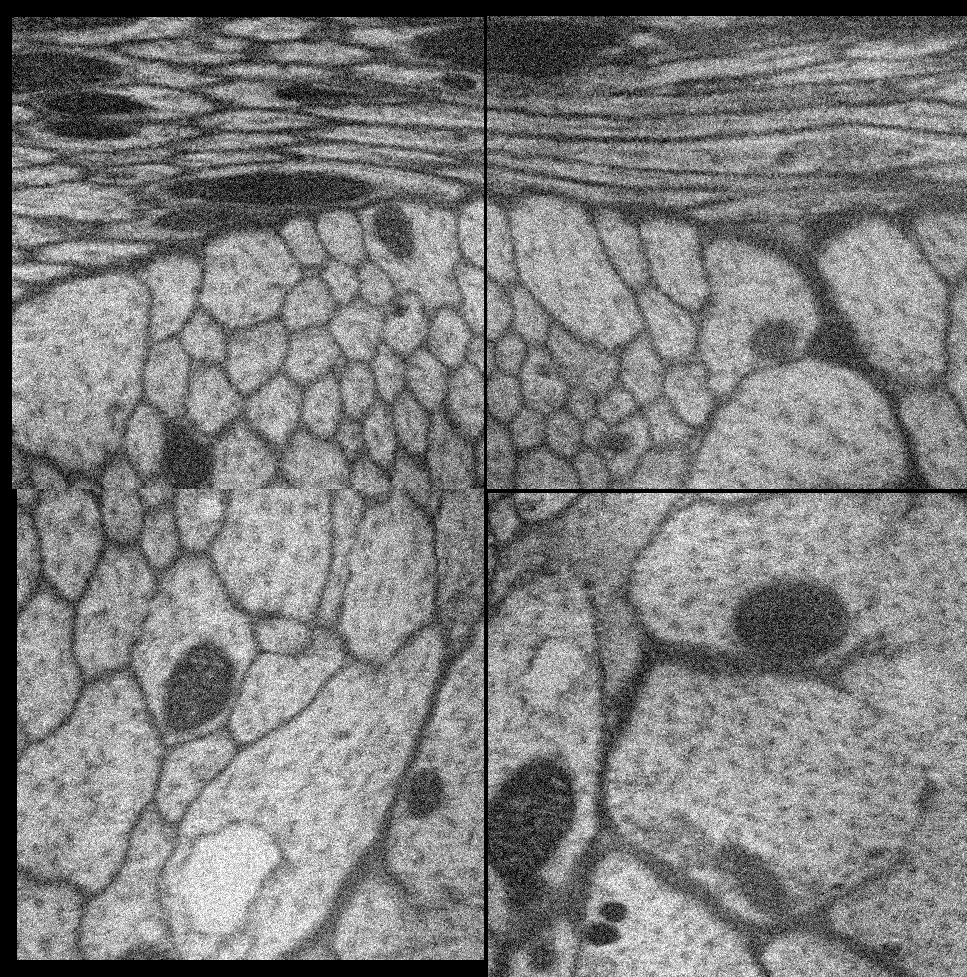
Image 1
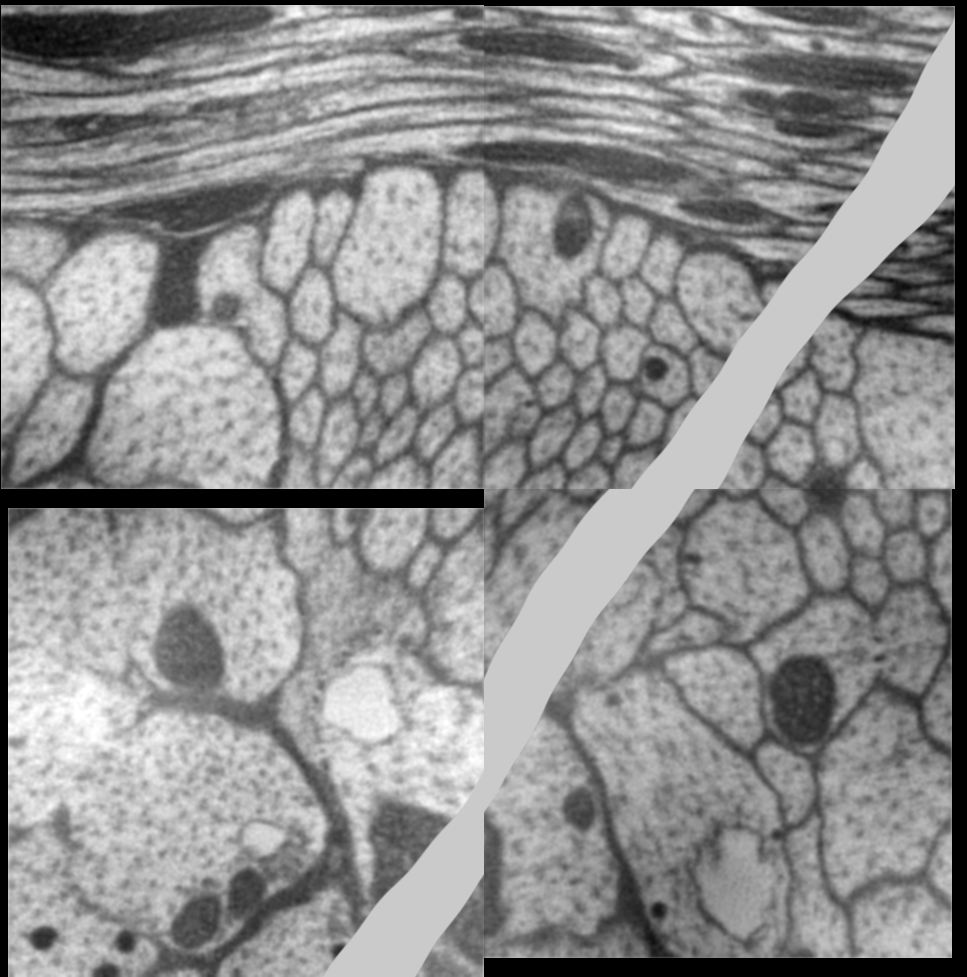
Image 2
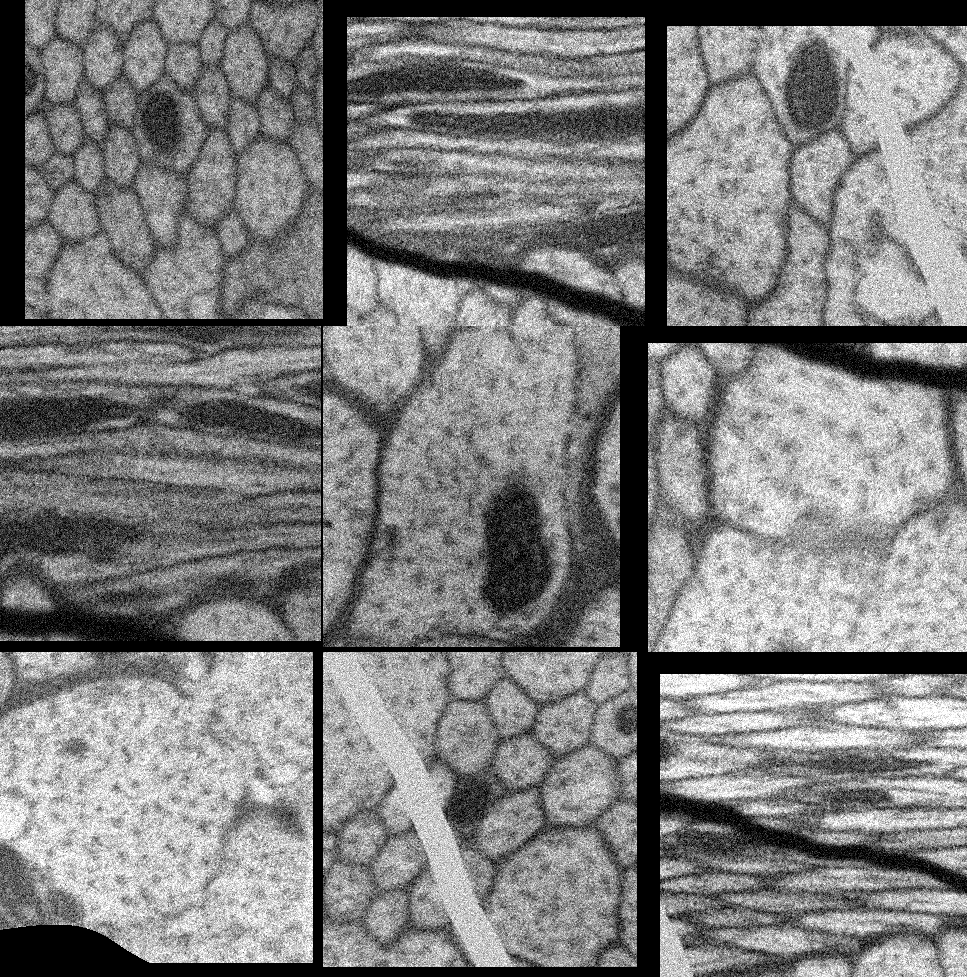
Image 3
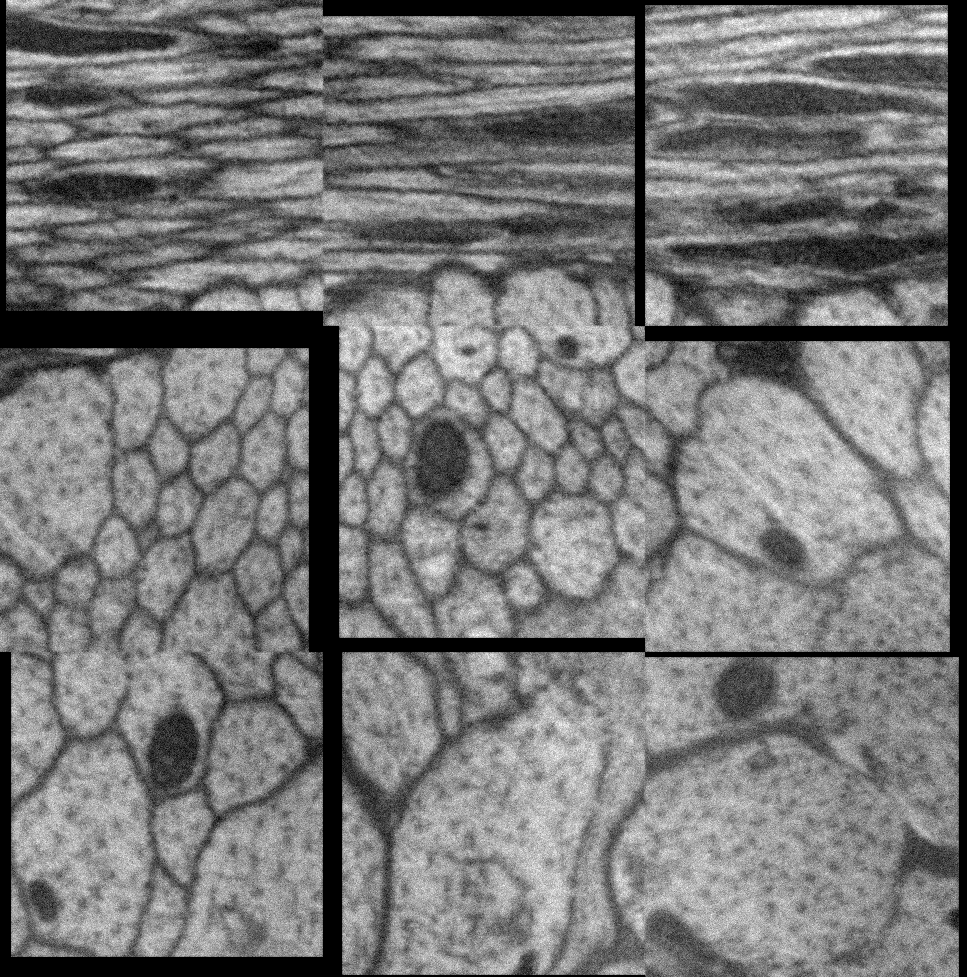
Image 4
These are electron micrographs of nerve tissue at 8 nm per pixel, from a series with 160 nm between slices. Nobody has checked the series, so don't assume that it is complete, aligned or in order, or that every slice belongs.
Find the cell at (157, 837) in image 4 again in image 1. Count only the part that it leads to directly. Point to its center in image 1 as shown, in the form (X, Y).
(192, 765)

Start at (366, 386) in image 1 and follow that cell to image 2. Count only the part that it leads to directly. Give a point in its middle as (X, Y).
(618, 403)

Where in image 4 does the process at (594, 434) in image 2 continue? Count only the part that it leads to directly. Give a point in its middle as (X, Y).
(353, 505)

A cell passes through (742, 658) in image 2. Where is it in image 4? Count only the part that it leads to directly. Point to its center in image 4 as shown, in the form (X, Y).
(252, 747)

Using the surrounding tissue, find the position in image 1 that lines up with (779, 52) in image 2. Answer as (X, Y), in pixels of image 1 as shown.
(165, 60)

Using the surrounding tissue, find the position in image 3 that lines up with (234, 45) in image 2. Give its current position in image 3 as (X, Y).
(88, 355)

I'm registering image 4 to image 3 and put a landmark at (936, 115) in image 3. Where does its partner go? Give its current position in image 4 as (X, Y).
(280, 761)

